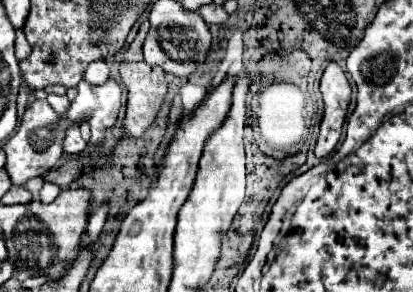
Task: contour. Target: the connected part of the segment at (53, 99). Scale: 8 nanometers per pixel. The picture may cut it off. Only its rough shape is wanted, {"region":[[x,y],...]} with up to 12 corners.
{"region":[[47,96],[47,102],[59,116],[67,116],[67,96]]}

